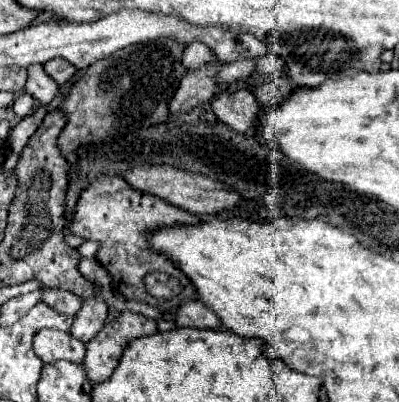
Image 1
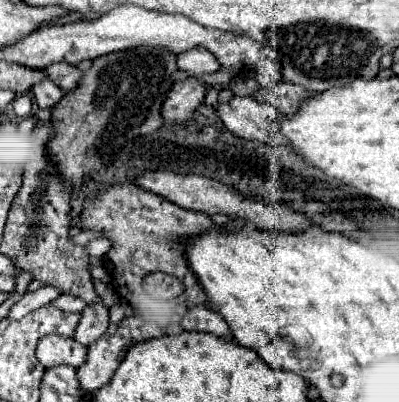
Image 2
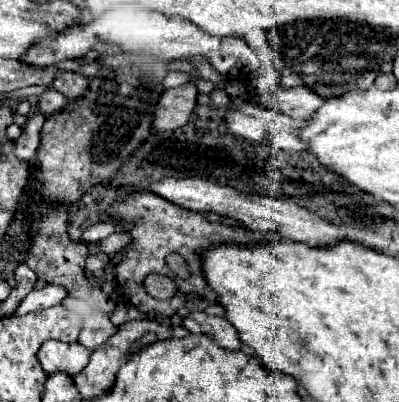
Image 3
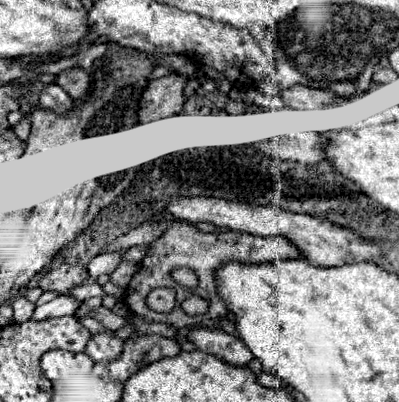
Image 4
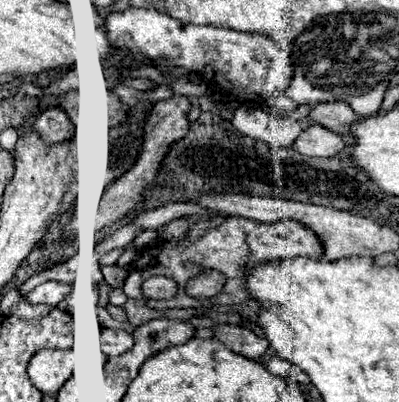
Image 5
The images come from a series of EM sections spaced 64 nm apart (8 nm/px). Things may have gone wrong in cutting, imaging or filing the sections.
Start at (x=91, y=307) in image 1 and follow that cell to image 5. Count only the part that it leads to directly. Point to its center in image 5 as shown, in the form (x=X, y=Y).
(x=113, y=343)

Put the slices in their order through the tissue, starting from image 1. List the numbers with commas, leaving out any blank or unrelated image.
1, 2, 3, 4, 5

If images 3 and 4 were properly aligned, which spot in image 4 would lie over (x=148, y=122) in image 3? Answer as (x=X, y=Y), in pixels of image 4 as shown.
(x=143, y=106)

